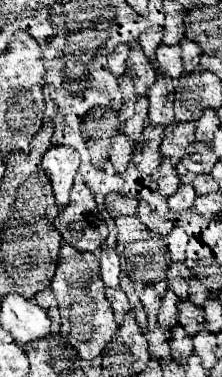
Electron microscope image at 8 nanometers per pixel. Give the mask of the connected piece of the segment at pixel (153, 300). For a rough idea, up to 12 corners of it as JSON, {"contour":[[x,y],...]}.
{"contour":[[134,283],[147,322],[157,321],[161,298],[156,285]]}

